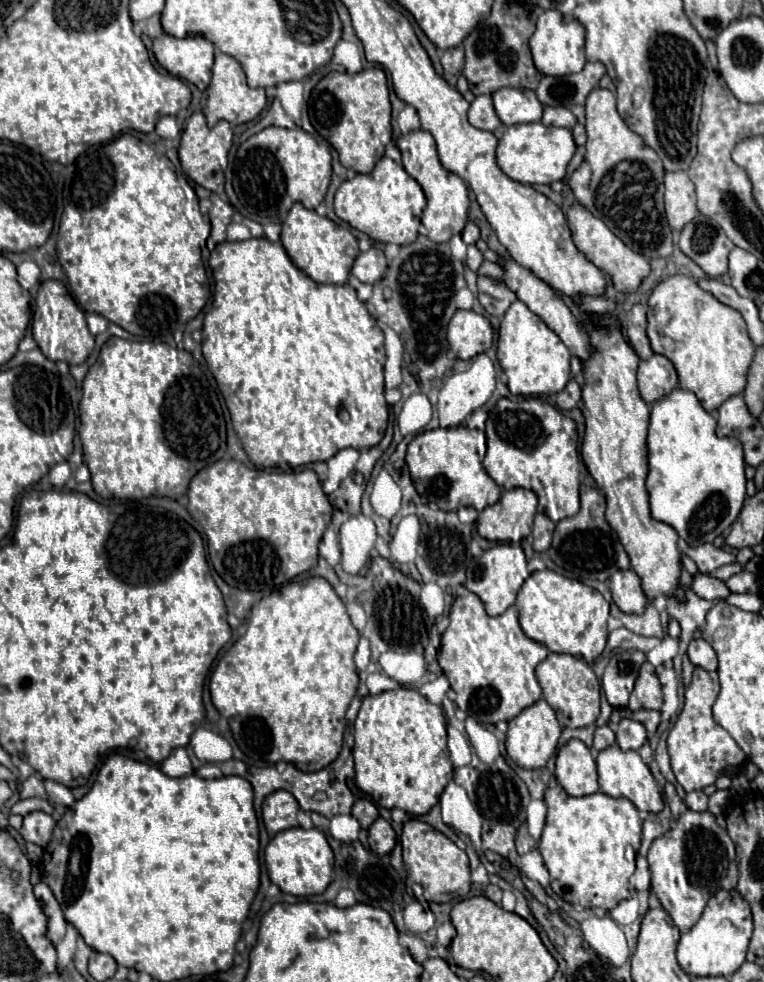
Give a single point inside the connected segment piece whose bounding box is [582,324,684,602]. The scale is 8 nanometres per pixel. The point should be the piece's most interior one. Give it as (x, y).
(614, 450)

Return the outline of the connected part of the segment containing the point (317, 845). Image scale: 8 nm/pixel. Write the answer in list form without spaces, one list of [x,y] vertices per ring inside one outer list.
[[[290,828],[278,832],[264,850],[264,860],[268,868],[270,880],[286,894],[294,896],[314,896],[322,894],[330,884],[330,874],[334,868],[334,854],[326,842],[326,836],[318,830],[304,830],[304,828]]]

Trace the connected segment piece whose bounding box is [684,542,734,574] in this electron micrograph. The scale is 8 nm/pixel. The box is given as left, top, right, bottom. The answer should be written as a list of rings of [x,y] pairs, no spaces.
[[[710,542],[700,544],[700,546],[688,546],[684,550],[684,554],[688,558],[692,558],[698,564],[698,570],[704,572],[704,574],[710,574],[718,566],[724,566],[728,562],[734,562],[734,554],[732,552],[728,552],[724,548],[716,548]]]

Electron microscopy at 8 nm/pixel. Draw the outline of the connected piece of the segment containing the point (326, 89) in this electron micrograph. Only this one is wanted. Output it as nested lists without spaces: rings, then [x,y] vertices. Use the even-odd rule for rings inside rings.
[[[380,68],[360,70],[358,74],[326,74],[310,94],[308,114],[316,132],[338,150],[340,164],[360,174],[372,172],[384,156],[384,146],[392,140],[390,92],[386,74]]]

